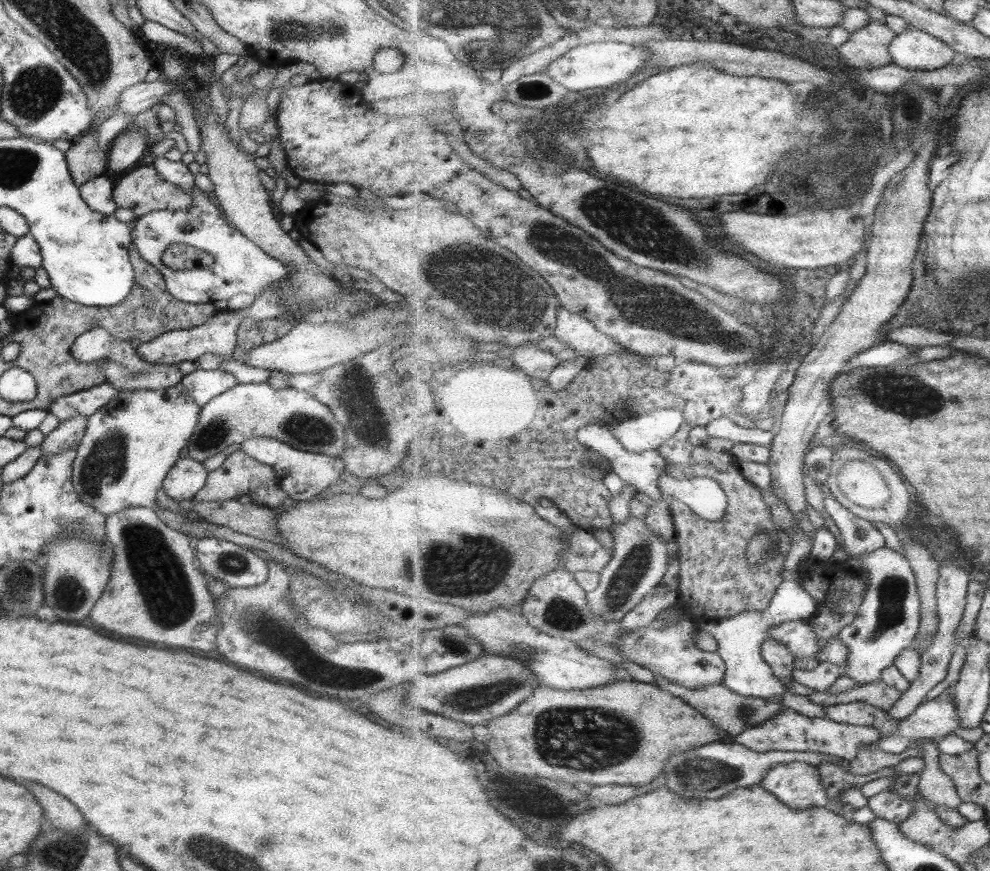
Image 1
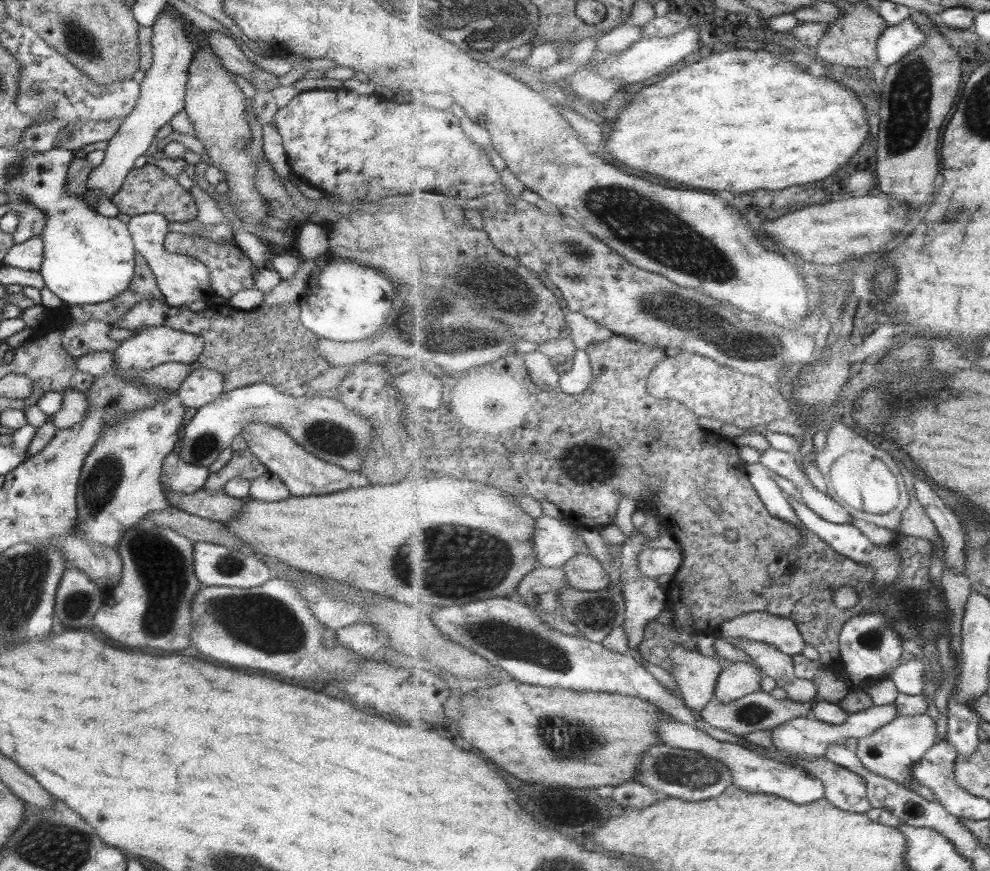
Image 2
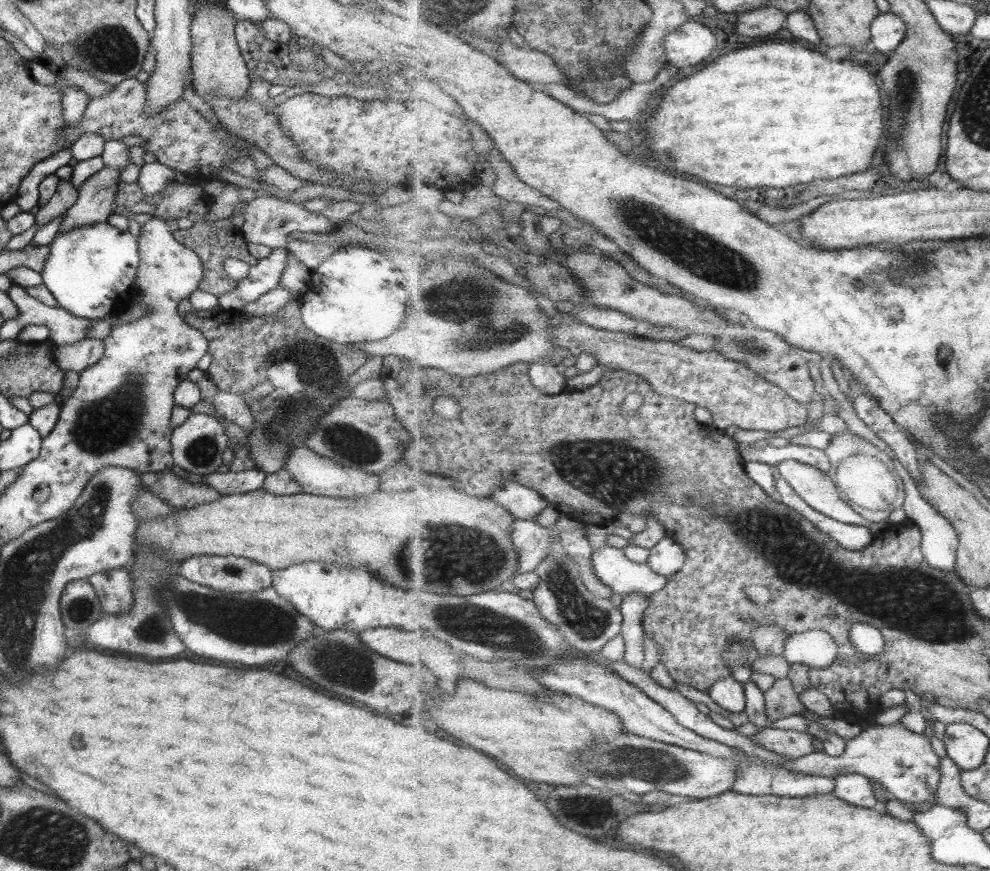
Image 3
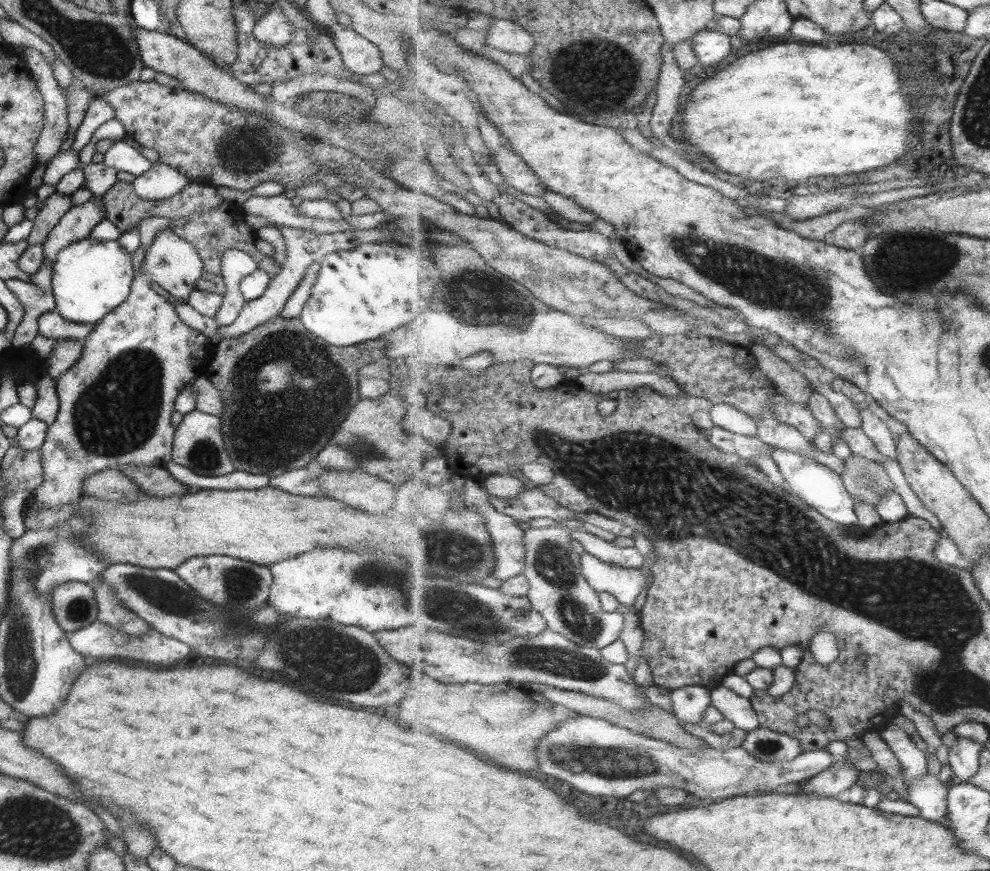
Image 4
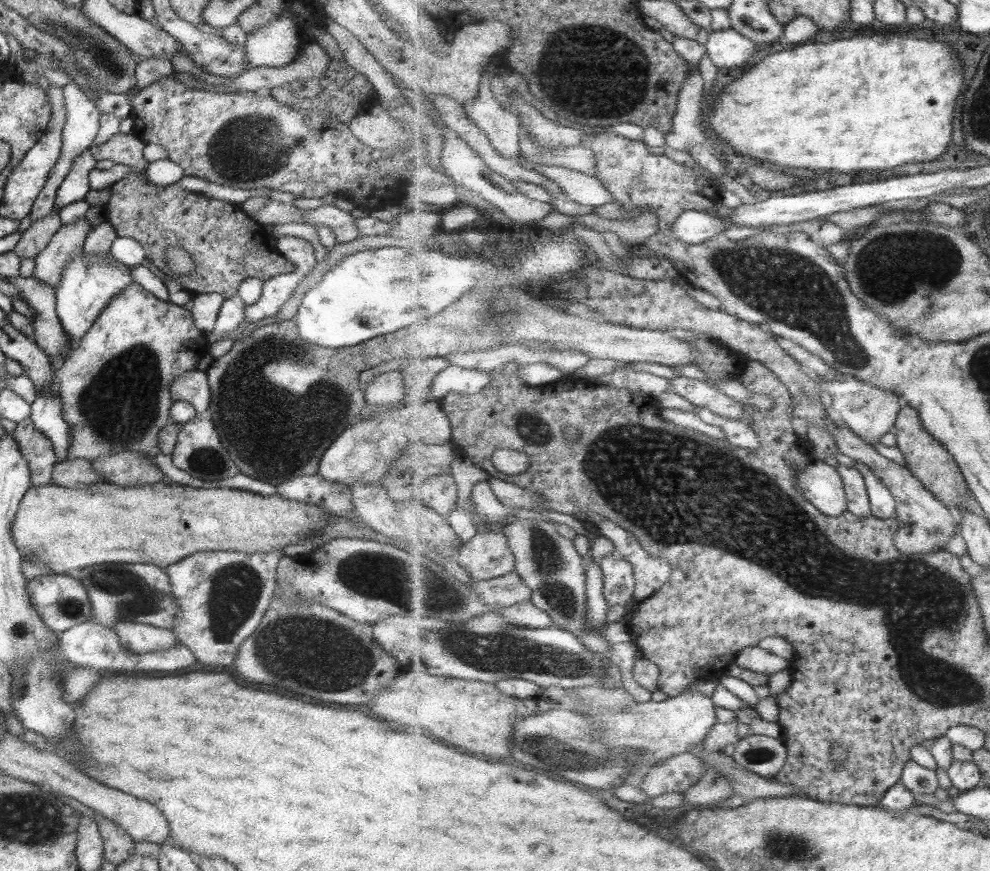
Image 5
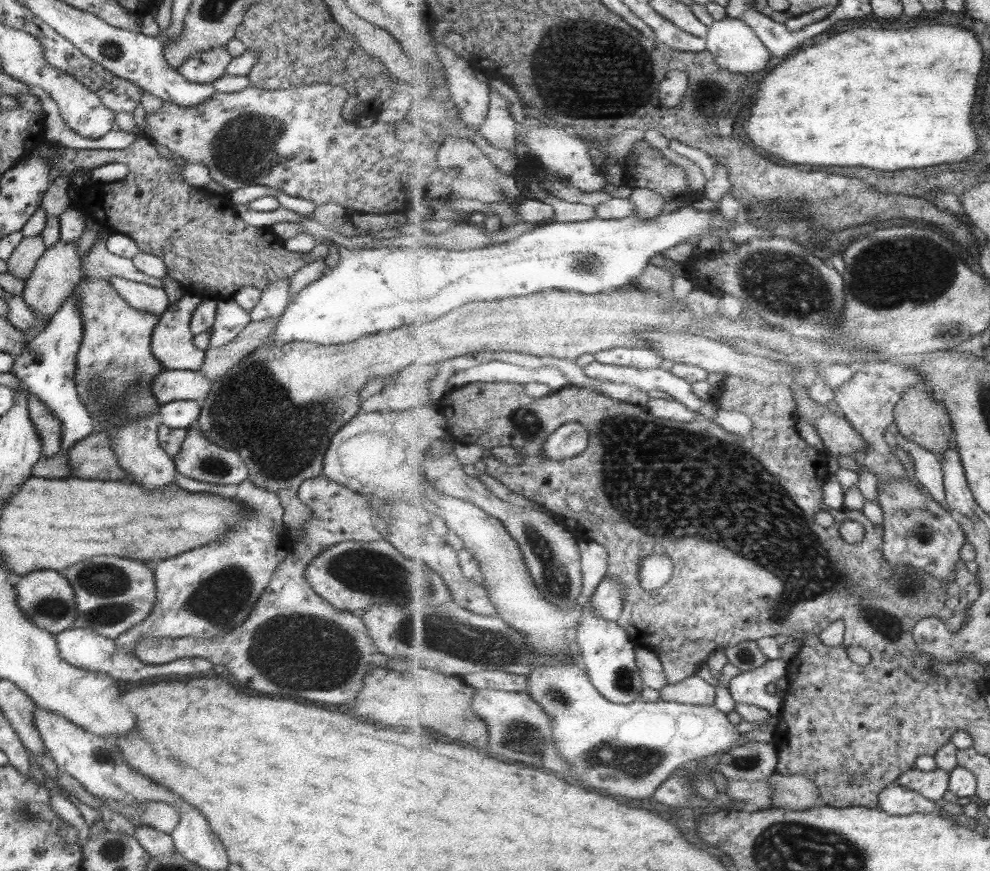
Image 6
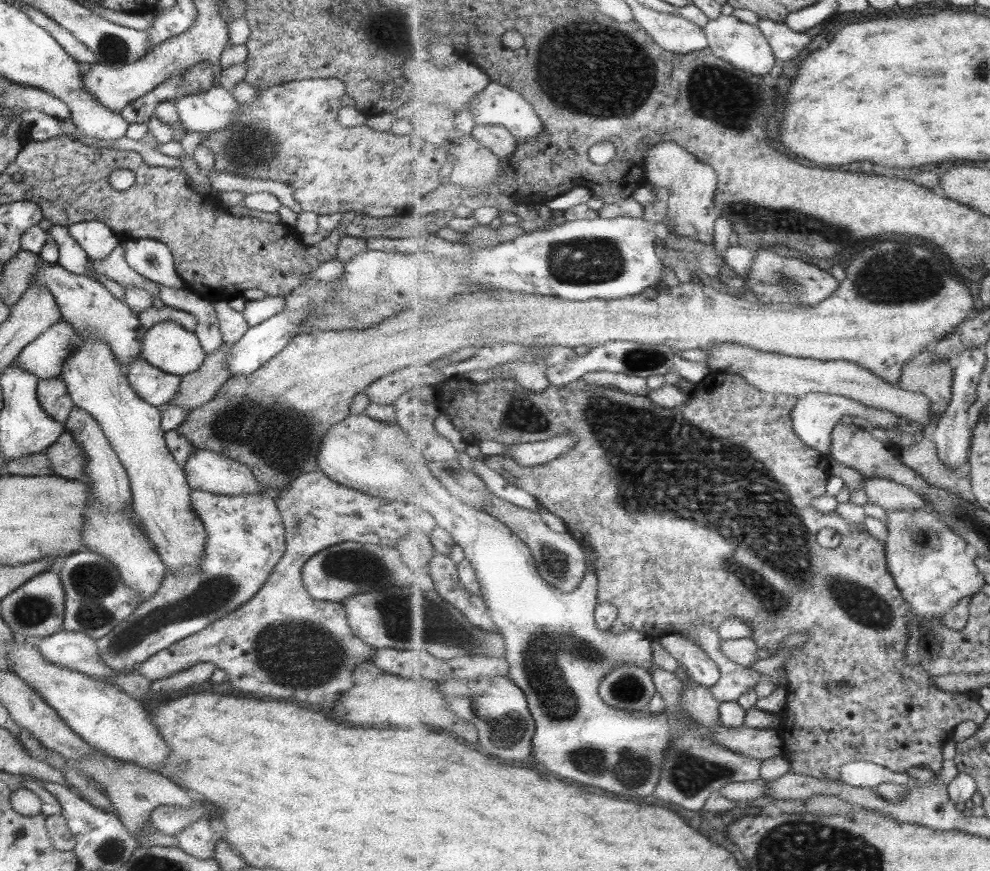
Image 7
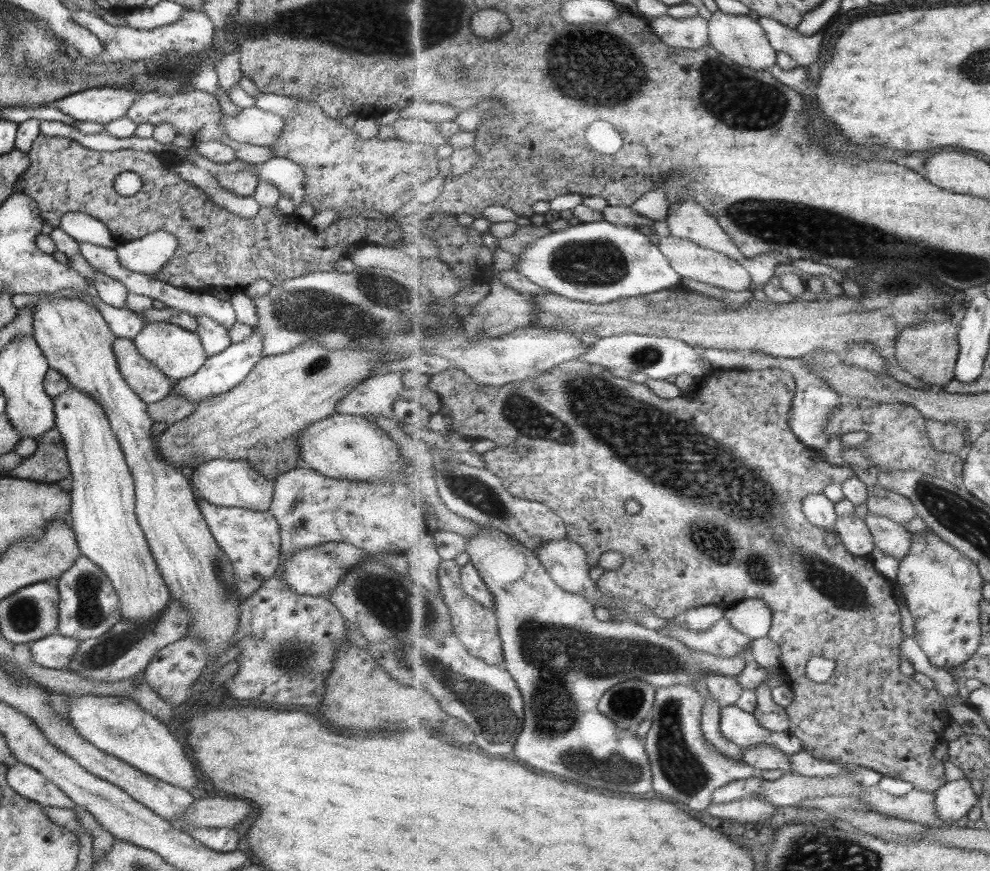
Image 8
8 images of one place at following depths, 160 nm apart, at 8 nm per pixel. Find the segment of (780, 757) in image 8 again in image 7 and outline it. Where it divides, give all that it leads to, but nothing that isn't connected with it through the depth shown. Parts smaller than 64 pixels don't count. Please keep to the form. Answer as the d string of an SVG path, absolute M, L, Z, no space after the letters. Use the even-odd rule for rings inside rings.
M362 412L362 413L359 413L359 414L358 414L358 415L348 415L348 416L347 416L347 417L345 417L345 418L344 418L344 419L343 419L343 420L342 420L342 421L341 421L341 422L337 422L337 423L335 423L335 424L334 424L334 425L333 425L333 426L331 426L331 427L329 427L329 428L328 428L328 429L327 429L327 432L326 432L326 433L325 433L325 434L324 434L324 435L323 435L323 438L322 438L322 441L321 441L321 442L320 442L320 449L319 449L319 452L318 452L318 453L317 453L317 458L316 458L316 463L317 463L317 466L318 466L318 468L317 468L317 470L318 470L318 471L319 471L319 472L321 472L321 473L323 473L323 474L324 474L324 475L325 475L325 476L326 476L326 477L327 477L327 478L329 478L329 479L331 479L331 480L332 480L332 481L333 481L333 482L337 482L337 483L339 483L339 484L340 484L340 485L341 485L341 486L347 486L347 487L350 487L350 488L351 488L351 489L353 489L353 490L357 490L357 491L362 491L362 493L363 493L363 494L369 494L369 495L371 495L371 496L378 496L378 497L379 497L379 498L385 498L385 499L390 499L390 500L397 500L397 501L401 501L401 502L403 502L403 501L404 501L404 502L405 502L405 504L407 504L407 502L409 502L409 504L407 504L407 505L408 505L408 511L409 511L409 512L411 512L411 514L412 514L412 515L413 515L413 517L414 517L414 518L416 518L416 519L421 519L421 520L423 520L423 521L425 521L425 522L426 522L426 523L432 523L432 524L434 524L434 525L436 525L436 526L438 526L438 527L442 527L442 528L445 528L445 530L447 530L447 531L449 531L449 532L450 532L450 534L451 534L451 535L452 535L452 536L453 536L453 539L455 539L455 543L456 543L456 545L458 545L458 546L461 546L461 548L463 548L463 549L464 549L464 552L465 552L465 555L466 555L466 560L469 560L469 562L471 562L471 564L472 564L472 565L473 565L473 566L474 566L474 568L475 568L475 572L476 572L476 573L477 573L477 574L478 574L478 581L479 581L479 582L480 582L480 583L482 583L482 590L483 590L483 595L482 595L482 597L483 597L483 598L484 598L484 599L485 599L485 600L486 600L486 603L487 603L487 606L488 606L488 607L490 607L490 613L491 613L491 618L492 618L492 619L494 619L494 621L495 621L495 624L496 624L496 625L497 625L497 626L498 626L498 627L499 627L499 632L500 632L500 633L501 633L501 634L502 634L502 635L503 635L503 636L504 636L504 637L505 637L505 642L506 642L506 647L507 647L507 656L506 656L506 658L507 658L507 659L506 659L506 660L507 660L507 662L508 662L508 664L509 664L509 671L510 671L510 673L509 673L509 674L508 674L508 676L509 676L509 677L511 677L511 678L512 678L512 679L514 679L514 681L515 681L515 682L516 682L516 683L518 683L518 685L519 685L519 686L520 686L520 687L522 687L522 689L523 689L523 692L524 692L524 693L525 693L525 694L526 694L526 697L527 697L527 700L528 700L528 705L529 705L529 706L530 706L530 707L531 707L531 712L532 712L532 716L533 716L533 717L535 717L535 722L536 722L536 733L535 733L535 736L534 736L534 737L533 737L533 746L532 746L532 756L533 756L533 758L535 758L535 760L533 760L533 761L532 761L532 763L534 763L534 764L537 764L537 766L538 766L538 767L540 767L540 768L544 768L544 769L545 769L545 770L546 770L546 771L548 771L548 772L551 772L551 773L552 773L552 774L555 774L555 776L558 776L558 777L559 777L559 778L571 778L571 780L577 780L577 782L583 782L583 784L591 784L591 786L595 786L595 784L599 784L599 788L603 788L603 790L609 790L609 792L617 792L617 794L625 794L625 796L647 796L647 798L645 798L645 800L650 800L650 799L652 799L652 798L653 798L653 794L654 794L654 792L655 792L655 789L656 789L656 788L657 788L657 785L658 785L658 782L659 782L659 781L660 781L660 778L661 778L661 773L662 773L662 766L663 766L663 763L664 763L664 760L665 760L665 757L666 757L666 750L667 750L667 749L668 749L668 748L669 748L669 747L670 747L670 743L671 743L671 742L672 742L672 740L674 740L674 736L676 736L676 734L680 734L680 733L684 733L684 732L685 732L685 731L687 731L687 730L685 730L685 728L689 728L689 729L693 729L693 727L694 727L694 728L701 728L701 729L703 729L703 733L705 733L705 735L706 735L706 736L708 736L708 737L709 737L709 738L710 738L710 739L711 739L711 740L712 740L712 741L713 741L713 742L716 742L716 743L717 743L717 744L721 744L721 745L723 745L723 746L726 746L726 747L727 747L727 748L729 748L729 750L734 750L734 751L735 751L735 752L736 752L736 753L737 753L737 754L742 754L742 755L745 755L745 756L750 756L750 757L753 757L753 758L758 758L758 759L759 759L759 760L760 760L760 761L762 761L762 760L767 760L767 758L773 758L773 756L783 756L783 754L784 754L784 753L785 753L785 746L784 746L784 740L783 740L783 739L782 739L782 737L781 737L781 735L780 735L780 732L778 732L778 731L776 731L776 730L775 730L775 729L766 729L766 728L755 728L755 727L748 727L748 726L747 726L747 725L746 725L746 724L745 724L745 725L743 725L743 726L740 726L740 727L739 727L739 728L738 728L738 729L736 729L736 728L732 728L732 729L728 729L728 728L727 728L727 727L726 727L726 726L725 726L725 725L723 725L723 724L722 724L722 723L721 723L721 725L717 725L717 726L714 726L714 727L713 727L713 728L712 728L712 729L711 729L711 730L705 730L705 728L702 728L702 726L701 726L701 725L700 725L700 724L699 724L699 723L696 723L696 721L694 721L694 720L692 720L692 719L691 719L691 718L690 718L690 717L689 717L689 716L688 716L688 717L685 717L685 716L684 716L684 715L683 715L683 716L682 716L682 715L681 715L681 714L680 714L680 713L679 713L679 714L678 714L678 715L676 715L676 714L674 714L674 713L672 713L672 712L670 712L670 713L669 713L669 714L668 714L668 713L667 713L667 712L666 712L666 710L663 710L663 712L661 712L661 714L657 714L657 712L651 712L651 710L650 710L650 709L649 709L649 707L648 707L648 706L647 706L647 707L646 707L646 706L645 706L645 708L643 708L643 710L621 710L621 709L618 709L618 708L615 708L615 707L614 707L614 706L611 706L611 705L610 705L610 704L607 704L607 703L606 703L606 702L605 702L605 701L604 701L604 700L603 700L603 699L602 699L602 695L601 695L601 694L600 694L600 686L601 686L601 684L602 684L602 680L603 680L603 679L604 679L604 678L605 678L605 677L606 677L606 676L607 676L607 675L608 675L608 674L609 674L609 673L611 673L611 672L612 672L612 671L613 671L613 670L615 670L615 668L619 668L619 666L629 666L629 664L631 664L631 666L639 666L639 667L642 667L642 668L645 668L645 670L647 670L647 671L649 671L649 672L651 672L651 670L655 670L655 668L659 668L659 667L658 667L658 666L656 666L656 665L655 665L655 664L654 664L654 663L653 663L653 650L651 650L651 642L652 642L652 641L653 641L653 638L649 638L649 637L648 637L648 636L647 636L647 635L646 635L646 634L643 634L643 633L642 633L642 632L639 632L639 631L638 631L638 630L635 630L635 629L631 629L631 628L630 628L630 629L629 629L629 630L628 630L628 631L627 631L627 632L618 632L618 631L613 631L613 630L611 630L611 629L608 629L608 630L603 630L603 629L602 629L602 627L599 627L599 626L598 626L598 623L597 623L597 622L596 622L596 620L595 620L595 615L594 615L594 614L595 614L595 610L596 610L596 606L597 606L597 605L598 605L598 604L599 604L599 602L598 602L598 591L599 591L599 585L598 585L598 575L597 575L597 574L596 574L596 572L595 572L595 571L594 571L594 570L593 570L593 569L591 569L591 568L590 568L590 565L591 565L591 562L593 562L593 560L594 560L594 559L595 559L595 556L594 556L594 554L593 554L593 553L590 553L590 552L589 552L589 550L587 550L587 548L586 548L586 547L583 547L583 546L582 546L582 548L583 548L583 554L585 554L585 564L587 564L587 565L588 565L588 566L589 566L589 568L588 568L588 569L587 569L587 570L586 570L586 571L585 571L585 576L583 576L583 580L581 580L581 584L579 584L579 586L577 586L577 588L575 588L575 590L573 590L573 592L571 592L571 593L567 593L567 592L565 592L565 591L561 591L561 590L559 590L559 588L557 588L557 587L555 587L555 586L553 586L553 585L552 585L552 584L551 584L551 583L550 583L550 582L547 582L547 581L546 581L546 579L545 579L545 578L543 578L543 577L542 577L542 575L541 575L541 574L539 574L539 571L538 571L538 564L536 564L536 563L535 563L535 558L534 558L534 552L533 552L533 551L531 551L531 548L529 548L529 547L527 547L527 544L526 544L526 543L525 543L525 542L524 542L524 541L523 541L523 540L522 540L522 539L521 539L521 538L520 538L520 537L519 537L519 535L517 535L517 534L516 534L516 532L515 532L515 531L513 531L513 530L511 530L511 528L510 528L510 527L509 527L509 526L506 526L506 523L504 523L504 522L501 522L501 521L500 521L500 520L499 520L499 519L498 519L498 518L495 518L495 515L492 515L492 514L488 514L488 513L486 513L486 511L480 511L480 510L479 510L479 509L478 509L478 508L475 508L475 507L472 507L472 506L469 506L469 505L464 505L464 504L463 504L463 502L461 502L461 501L460 501L460 500L459 500L459 499L458 499L458 498L457 498L457 497L456 497L456 496L455 496L455 495L454 495L454 494L451 494L451 491L450 491L450 490L447 490L447 487L446 487L446 486L443 486L443 483L442 483L442 482L441 482L441 481L440 481L440 480L439 480L439 479L438 479L438 478L437 478L437 477L436 477L436 476L435 476L435 475L434 475L434 474L433 474L433 473L432 473L432 472L431 472L431 469L430 469L430 467L429 467L429 466L428 466L428 464L427 464L427 461L426 461L426 457L425 457L425 455L424 455L424 453L423 453L423 452L424 452L424 448L422 448L422 453L418 453L418 452L417 452L417 451L416 451L416 450L415 450L415 447L414 447L414 446L411 446L411 445L410 445L410 444L409 444L409 441L408 441L408 438L407 438L407 435L406 435L406 432L405 432L405 431L404 431L404 430L403 430L403 429L402 429L402 428L401 428L401 427L400 427L400 426L399 426L399 425L397 425L397 424L396 424L396 423L393 423L393 424L387 424L387 423L384 423L384 422L379 422L379 421L376 421L376 420L375 420L375 419L372 419L372 418L369 418L369 417L368 417L368 416L367 416L367 415L365 415L365 414L364 414L364 413L363 413L363 412Z

